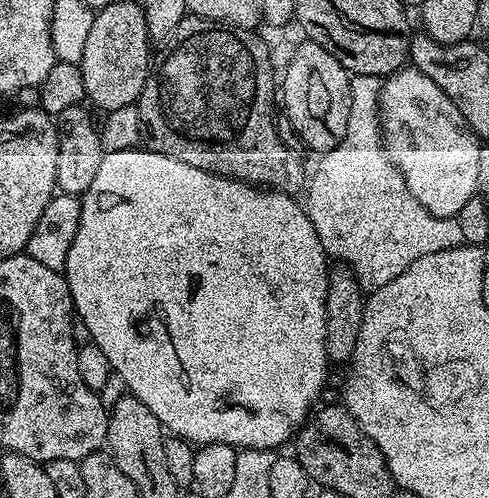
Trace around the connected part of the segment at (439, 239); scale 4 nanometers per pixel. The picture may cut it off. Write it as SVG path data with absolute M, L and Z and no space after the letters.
M355 75L350 78L351 113L347 113L347 133L343 133L343 141L339 141L335 149L324 152L318 158L321 160L317 168L314 171L312 168L307 179L305 203L303 199L303 215L315 229L320 250L326 256L334 255L341 259L337 261L348 267L361 288L369 293L378 291L387 285L387 281L399 277L411 261L419 261L419 257L439 253L443 249L455 249L466 242L457 218L435 217L423 209L423 205L411 197L411 189L407 189L407 181L403 181L397 166L389 160L381 129L382 82L379 75Z

